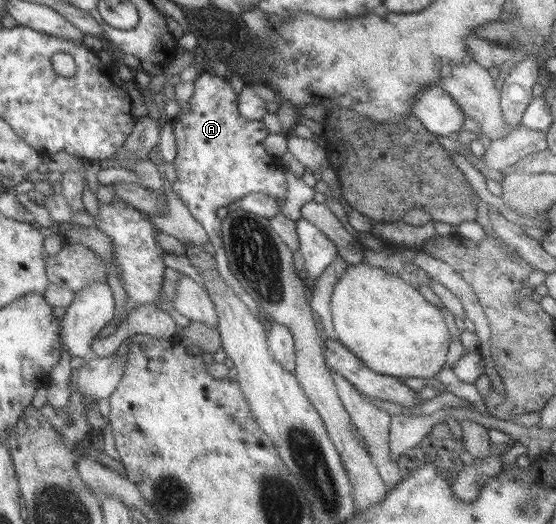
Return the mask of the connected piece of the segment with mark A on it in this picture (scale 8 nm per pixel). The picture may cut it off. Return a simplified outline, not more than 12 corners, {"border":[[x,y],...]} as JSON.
{"border":[[201,72],[171,124],[178,196],[227,284],[217,210],[287,196],[262,120]]}

